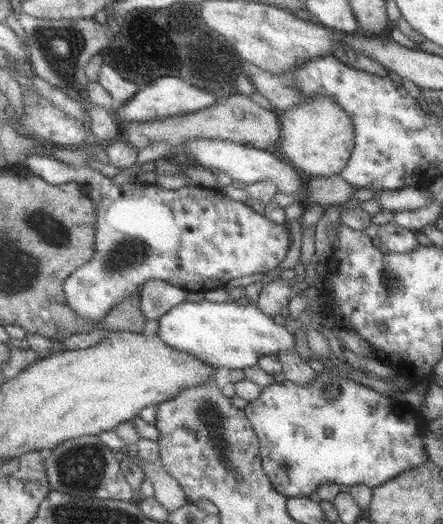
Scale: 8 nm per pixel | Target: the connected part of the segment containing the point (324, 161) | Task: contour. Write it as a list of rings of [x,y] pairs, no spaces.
[[[315,95],[299,107],[282,112],[282,151],[288,161],[308,176],[340,176],[356,144],[351,117],[333,99]]]

